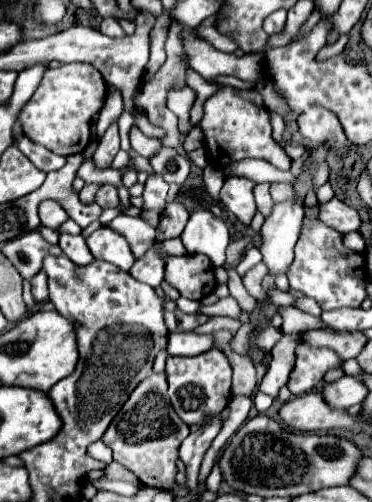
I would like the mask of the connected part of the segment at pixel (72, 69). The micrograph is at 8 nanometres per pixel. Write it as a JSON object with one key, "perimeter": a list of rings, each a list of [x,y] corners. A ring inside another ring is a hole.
{"perimeter":[[[62,64],[60,68],[48,70],[40,88],[32,100],[20,112],[20,124],[26,136],[42,144],[54,154],[70,156],[84,152],[90,144],[90,122],[92,116],[102,110],[106,98],[106,82],[96,68],[90,64]]]}

